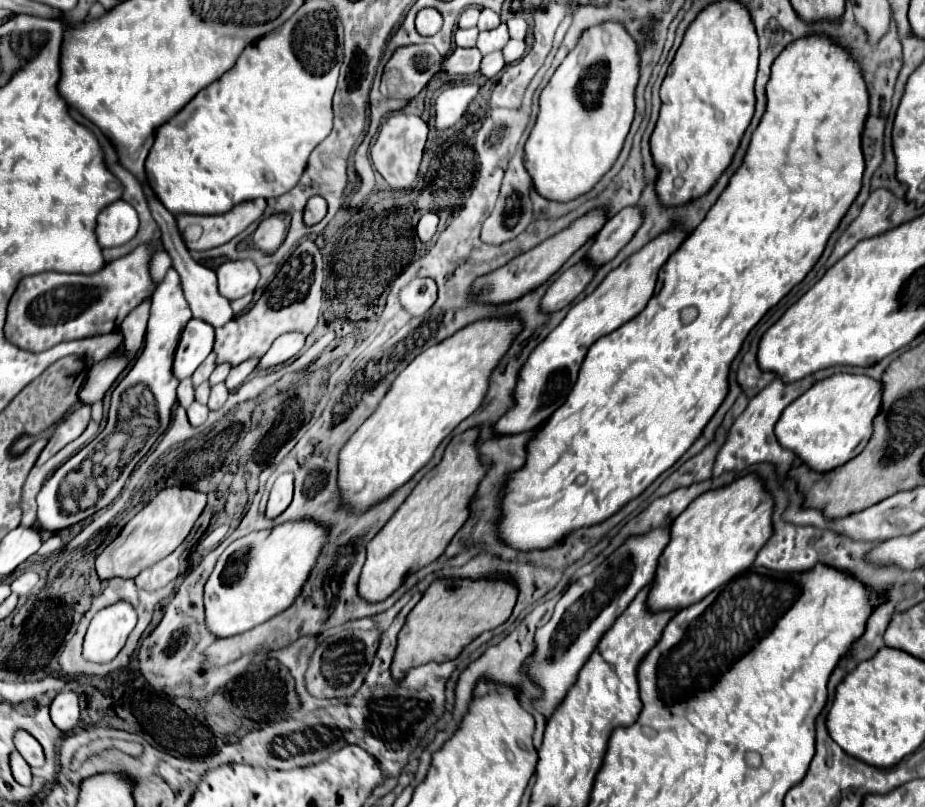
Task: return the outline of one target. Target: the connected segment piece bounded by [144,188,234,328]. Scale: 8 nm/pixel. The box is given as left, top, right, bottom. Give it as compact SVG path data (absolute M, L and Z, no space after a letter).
M146 188L144 194L146 194L146 200L150 202L152 218L156 220L156 224L158 224L158 228L160 228L160 232L162 232L164 250L170 254L170 258L172 258L172 262L174 262L174 270L180 274L182 288L184 288L184 296L186 296L186 300L190 300L190 310L192 310L192 314L194 314L194 318L202 318L202 320L208 322L210 326L220 328L222 324L226 324L228 320L234 318L234 312L232 312L230 300L226 300L226 298L220 296L220 292L218 292L216 272L210 270L210 268L206 268L206 266L202 266L202 264L198 264L198 262L190 256L190 252L188 252L188 248L184 246L184 242L182 242L182 238L180 238L180 232L178 232L178 228L176 228L176 218L174 218L170 212L166 212L166 208L160 204L158 198L152 196L152 190Z

